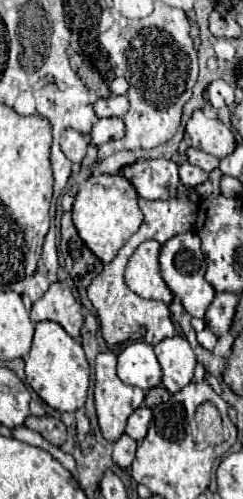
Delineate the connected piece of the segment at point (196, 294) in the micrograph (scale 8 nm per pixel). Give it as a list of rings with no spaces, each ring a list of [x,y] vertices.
[[[189,231],[189,233],[183,233],[183,235],[175,235],[175,239],[169,239],[161,247],[159,265],[161,265],[161,277],[163,277],[163,281],[167,283],[167,287],[171,289],[171,293],[181,299],[185,311],[191,317],[205,319],[205,313],[207,313],[209,305],[215,299],[215,289],[205,281],[207,263],[205,263],[205,257],[203,257],[201,249],[199,249],[199,237],[195,235],[195,231]]]

